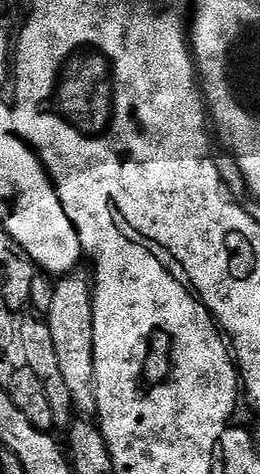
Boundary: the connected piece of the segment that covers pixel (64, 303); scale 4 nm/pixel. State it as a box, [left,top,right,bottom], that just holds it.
[48,273,98,416]

